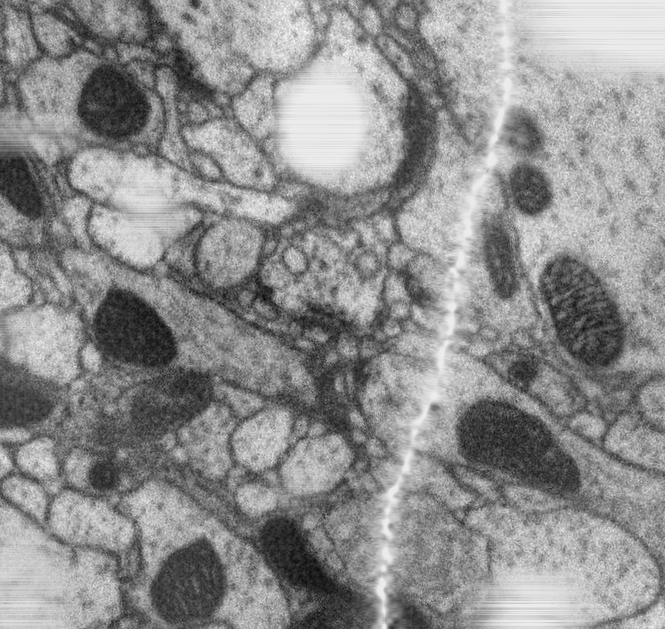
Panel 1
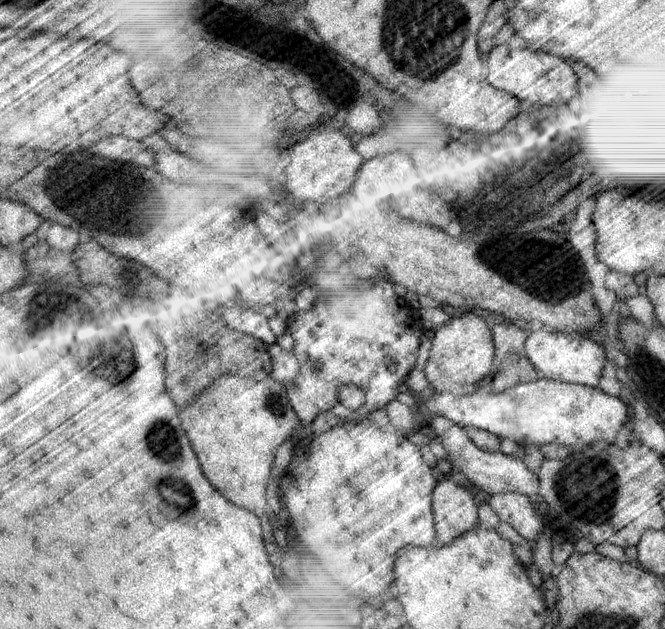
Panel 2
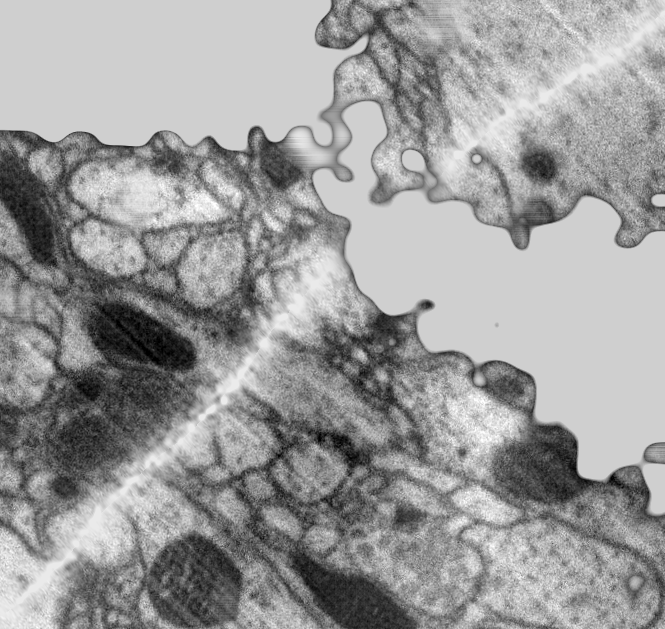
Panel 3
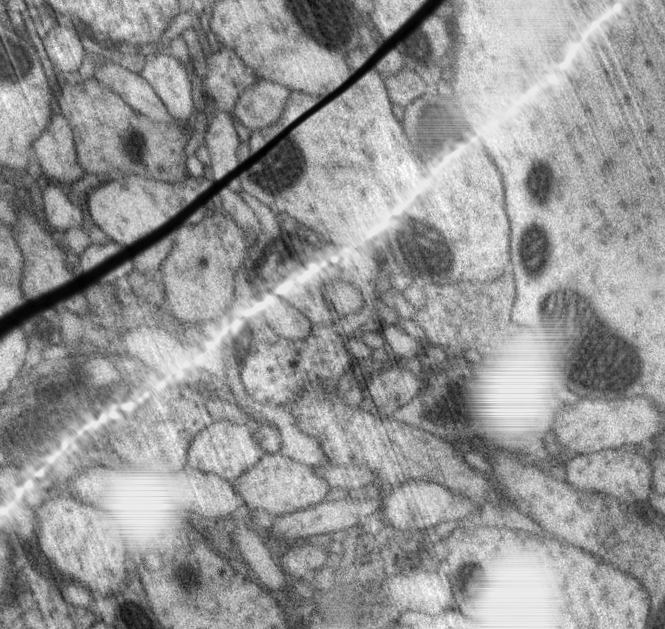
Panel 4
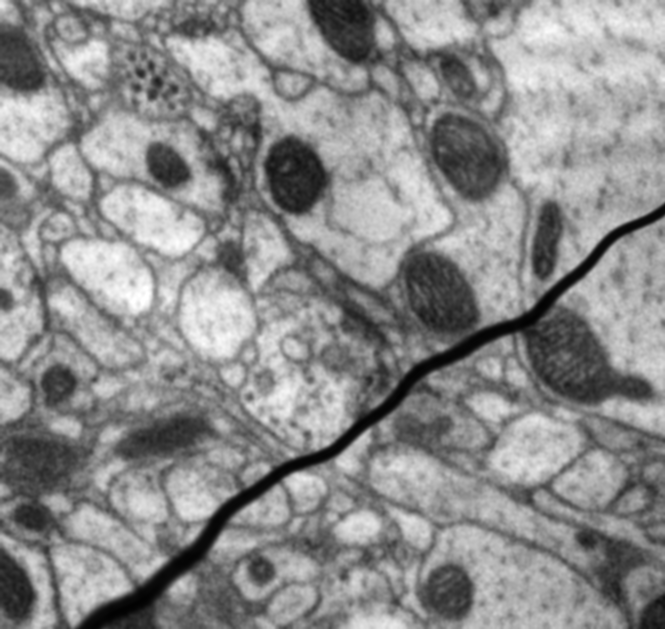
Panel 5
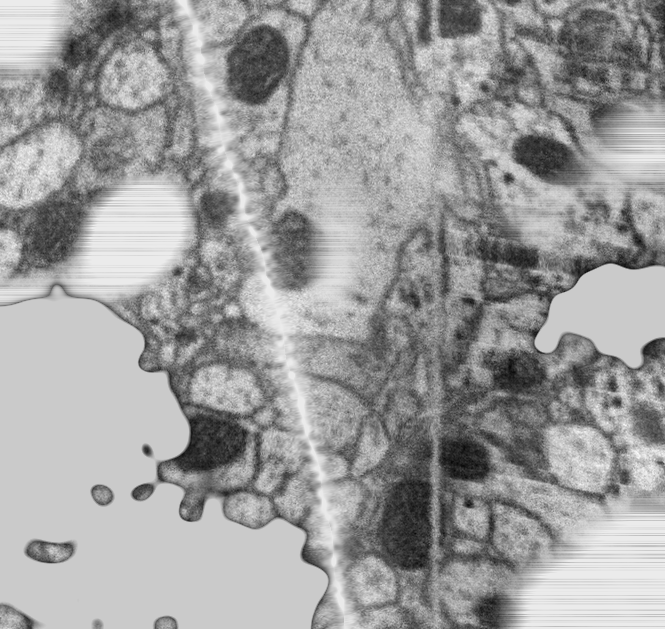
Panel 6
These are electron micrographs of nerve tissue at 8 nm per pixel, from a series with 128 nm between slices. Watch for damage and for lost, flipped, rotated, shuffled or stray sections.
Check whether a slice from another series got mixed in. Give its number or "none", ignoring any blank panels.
6

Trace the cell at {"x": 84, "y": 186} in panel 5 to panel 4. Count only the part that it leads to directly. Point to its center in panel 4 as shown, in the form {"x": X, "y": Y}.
{"x": 55, "y": 153}

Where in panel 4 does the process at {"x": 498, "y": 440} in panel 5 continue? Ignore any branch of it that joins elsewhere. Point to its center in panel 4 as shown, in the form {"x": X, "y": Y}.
{"x": 592, "y": 424}

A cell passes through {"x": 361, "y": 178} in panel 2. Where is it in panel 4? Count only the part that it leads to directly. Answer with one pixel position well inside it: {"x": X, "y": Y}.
{"x": 223, "y": 449}

